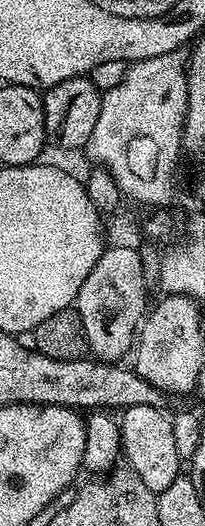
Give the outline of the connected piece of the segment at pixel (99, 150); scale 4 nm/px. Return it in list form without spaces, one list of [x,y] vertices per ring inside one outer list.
[[[181,49],[130,64],[119,87],[104,90],[99,120],[87,146],[100,168],[107,170],[126,198],[141,197],[149,207],[165,207],[173,197],[173,172],[187,115],[187,57]]]

